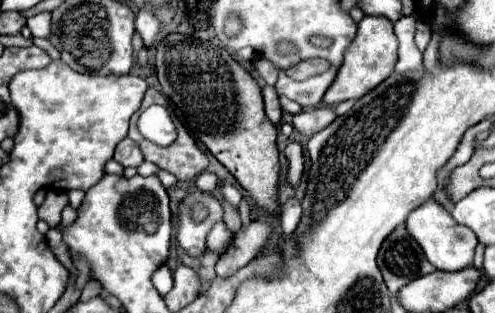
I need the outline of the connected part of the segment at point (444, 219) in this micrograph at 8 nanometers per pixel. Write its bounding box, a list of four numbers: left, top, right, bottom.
[406,198,478,272]

